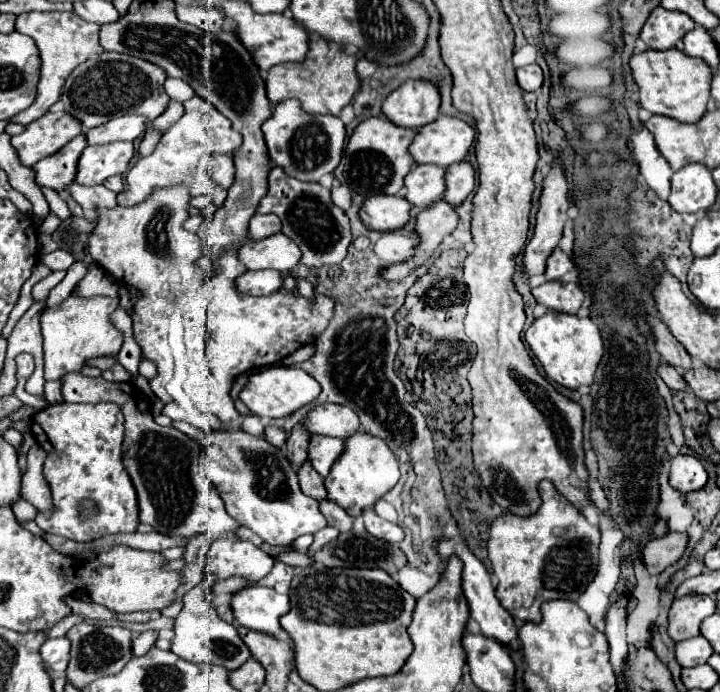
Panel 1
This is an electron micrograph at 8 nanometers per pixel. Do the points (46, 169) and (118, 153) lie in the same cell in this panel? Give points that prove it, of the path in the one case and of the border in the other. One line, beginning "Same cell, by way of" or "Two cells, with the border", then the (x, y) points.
Two cells, with the border (75, 181), (76, 165), (78, 164), (79, 158), (81, 157), (82, 151), (88, 145)

